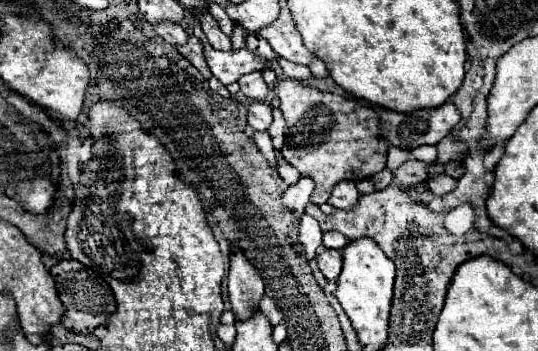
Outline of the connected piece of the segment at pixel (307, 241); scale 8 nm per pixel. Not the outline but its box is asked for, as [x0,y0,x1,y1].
[299,213,323,259]

